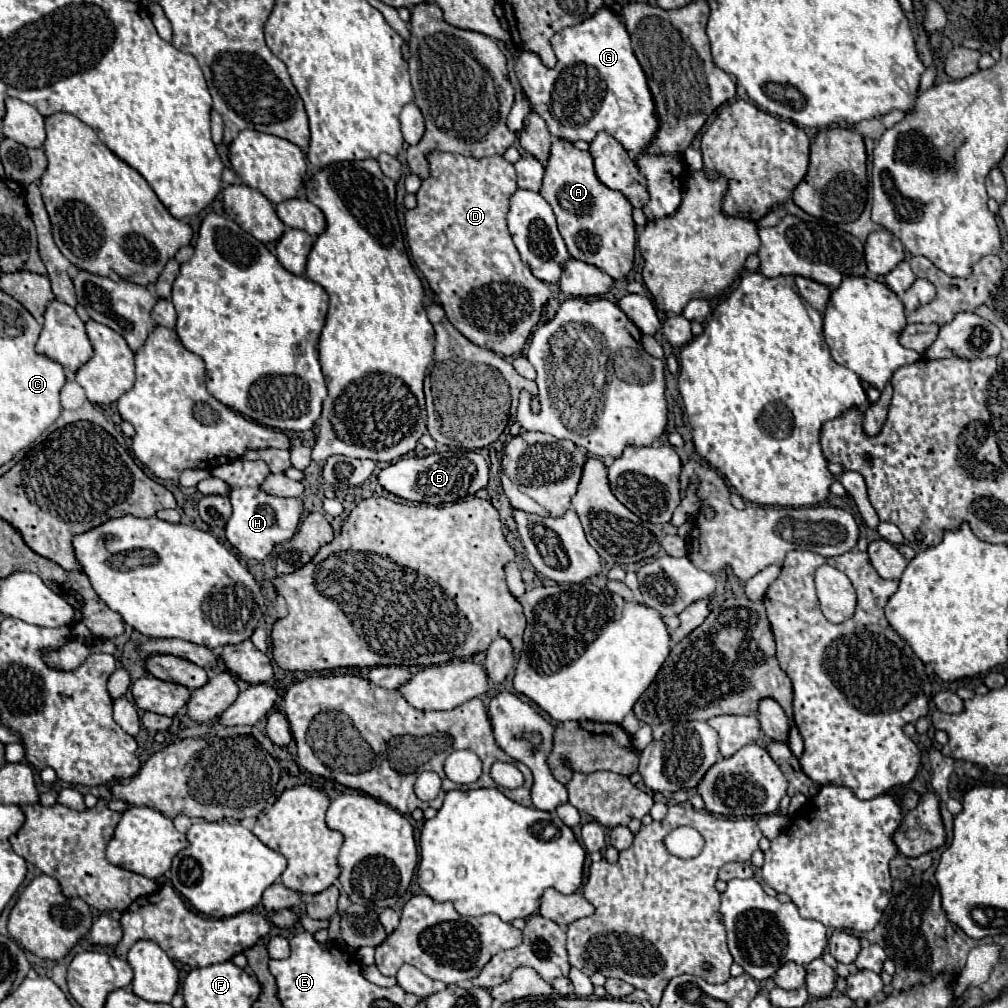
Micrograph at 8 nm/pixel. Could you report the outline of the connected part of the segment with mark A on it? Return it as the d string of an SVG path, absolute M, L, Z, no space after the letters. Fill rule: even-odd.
M555 139L539 193L553 207L559 231L573 259L599 267L615 281L631 271L635 253L633 207L623 193L611 191L597 179L589 151L579 151L565 139Z

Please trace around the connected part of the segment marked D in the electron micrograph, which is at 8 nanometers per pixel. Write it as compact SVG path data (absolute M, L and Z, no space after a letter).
M431 151L427 153L427 161L429 177L423 179L421 189L415 193L417 207L405 213L411 257L445 309L447 319L467 341L507 357L517 357L527 343L527 337L537 327L541 311L551 297L551 289L547 283L533 277L531 269L521 261L507 229L505 217L509 211L509 199L517 191L515 167L501 155L475 159Z

